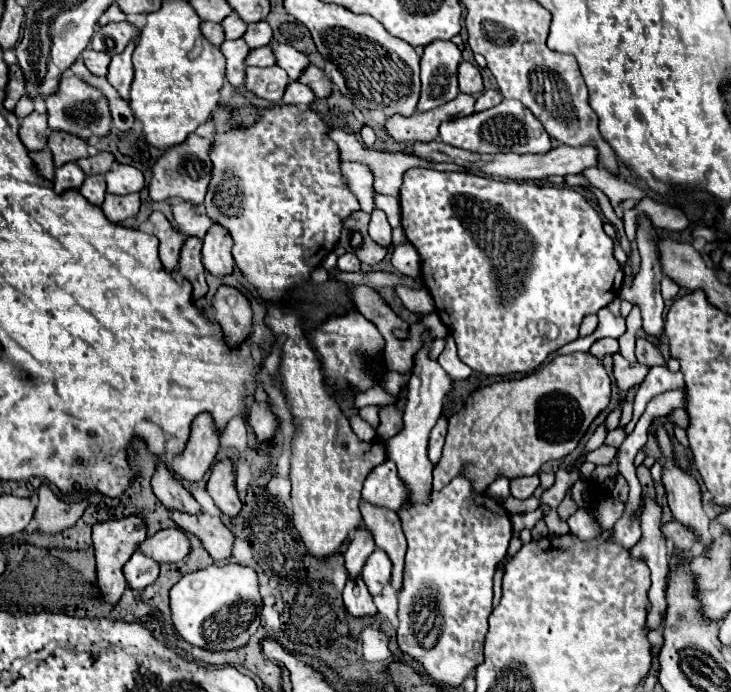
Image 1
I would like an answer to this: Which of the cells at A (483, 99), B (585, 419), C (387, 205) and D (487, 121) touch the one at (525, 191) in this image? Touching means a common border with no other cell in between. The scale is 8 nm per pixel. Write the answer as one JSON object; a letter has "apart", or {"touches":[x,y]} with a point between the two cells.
{"A":"apart","B":{"touches":[513,376]},"C":{"touches":[400,210]},"D":"apart"}

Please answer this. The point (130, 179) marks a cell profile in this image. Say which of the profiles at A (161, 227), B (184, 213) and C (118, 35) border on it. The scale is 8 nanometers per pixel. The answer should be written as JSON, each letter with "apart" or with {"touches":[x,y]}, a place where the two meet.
{"A":"apart","B":"apart","C":"apart"}

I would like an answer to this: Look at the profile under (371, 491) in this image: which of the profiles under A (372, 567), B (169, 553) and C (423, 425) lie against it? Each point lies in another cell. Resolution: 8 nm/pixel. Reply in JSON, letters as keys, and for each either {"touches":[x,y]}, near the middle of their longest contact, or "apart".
{"A":"apart","B":"apart","C":{"touches":[400,477]}}

